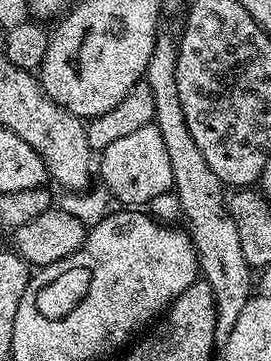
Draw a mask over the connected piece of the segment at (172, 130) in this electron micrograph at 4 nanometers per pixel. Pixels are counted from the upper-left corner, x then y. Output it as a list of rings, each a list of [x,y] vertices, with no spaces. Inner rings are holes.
[[[165,33],[158,34],[151,61],[147,61],[143,81],[151,85],[151,98],[155,101],[155,117],[153,123],[163,137],[169,160],[171,161],[171,177],[173,191],[181,202],[181,214],[187,224],[193,248],[197,253],[199,275],[204,282],[211,285],[211,293],[215,297],[215,344],[223,345],[227,337],[231,337],[231,329],[235,320],[254,294],[255,283],[249,280],[251,268],[243,258],[243,248],[239,245],[239,232],[235,230],[235,221],[231,221],[231,213],[227,202],[227,188],[219,177],[215,177],[211,165],[203,158],[199,145],[195,145],[195,137],[191,137],[191,129],[187,129],[187,117],[183,117],[183,105],[179,101],[179,85],[175,81],[177,68],[178,40]]]

